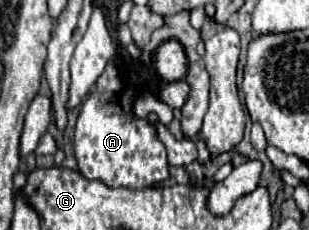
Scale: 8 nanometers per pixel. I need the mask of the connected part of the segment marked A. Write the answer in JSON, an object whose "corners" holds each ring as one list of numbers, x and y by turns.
{"corners":[[113,56,97,80,95,88,107,90,91,92,81,104,75,126,75,158,79,172,89,180,101,180,111,188,123,186,129,190,145,190,169,178,167,148,157,136,157,124,151,124,149,118,135,116,133,86,123,78,117,60,119,56]]}

